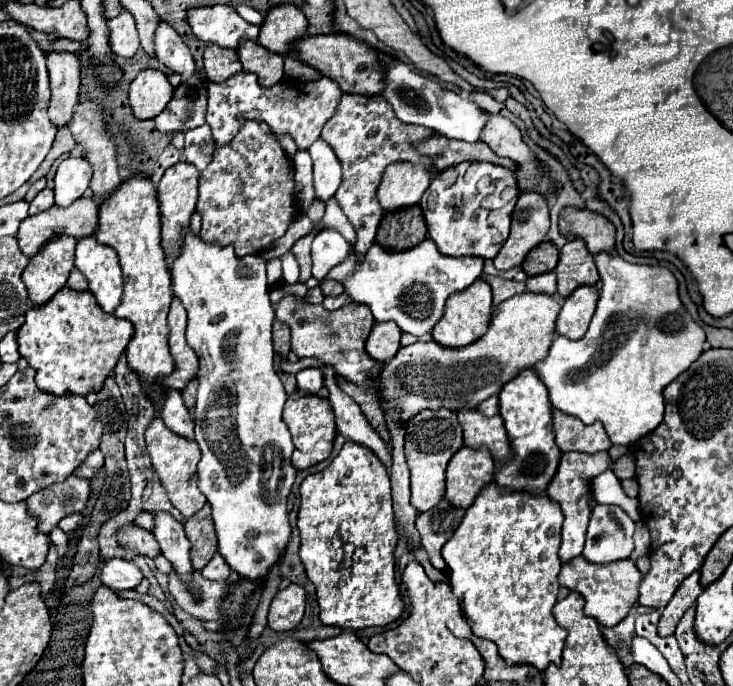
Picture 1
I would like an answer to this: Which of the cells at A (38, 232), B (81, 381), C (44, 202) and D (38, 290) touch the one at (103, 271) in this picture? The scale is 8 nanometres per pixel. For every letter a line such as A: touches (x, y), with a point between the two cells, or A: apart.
A: touches (84, 236)
B: touches (97, 303)
C: apart
D: touches (74, 253)

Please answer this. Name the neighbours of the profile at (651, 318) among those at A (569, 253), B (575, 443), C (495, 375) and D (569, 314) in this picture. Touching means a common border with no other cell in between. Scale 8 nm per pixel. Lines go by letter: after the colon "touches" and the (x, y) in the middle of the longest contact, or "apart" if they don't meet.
A: touches (596, 268)
B: touches (585, 423)
C: touches (547, 353)
D: touches (587, 327)

